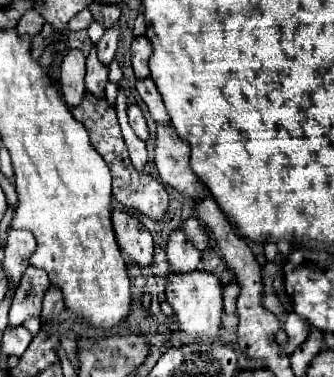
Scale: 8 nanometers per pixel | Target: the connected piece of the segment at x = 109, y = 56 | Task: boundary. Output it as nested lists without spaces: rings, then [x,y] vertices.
[[[118,26],[106,30],[104,36],[102,36],[102,40],[96,44],[98,60],[100,60],[104,66],[110,66],[110,62],[114,60],[116,46],[118,46]]]

